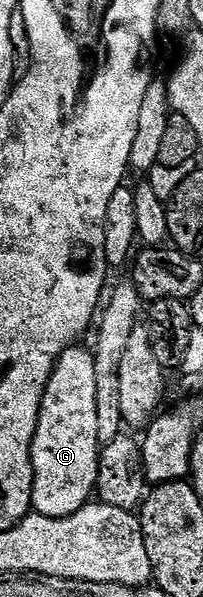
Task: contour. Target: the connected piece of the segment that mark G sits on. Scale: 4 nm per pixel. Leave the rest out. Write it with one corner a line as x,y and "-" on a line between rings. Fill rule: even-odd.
71,347
57,354
58,362
53,362
50,376
42,390
40,415
36,423
36,435
30,444
32,455
32,509
33,512
64,519
76,515
84,506
91,504
98,487
98,459
100,446
96,431
96,363
89,348

